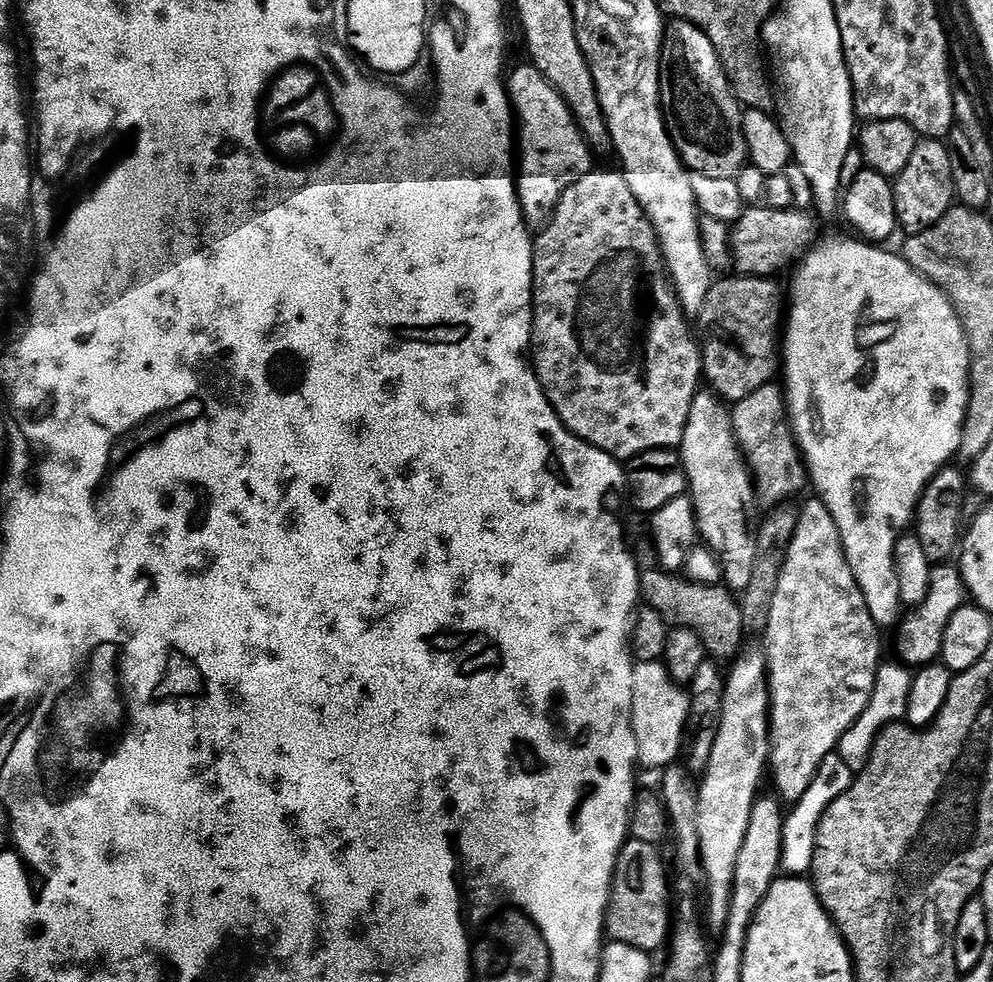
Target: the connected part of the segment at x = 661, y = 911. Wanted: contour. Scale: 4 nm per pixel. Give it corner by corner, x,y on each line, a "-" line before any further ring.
633,838
625,840
620,856
616,859
616,874
612,878
612,898
608,901
606,932
613,941
637,947
638,950
656,954
669,943
674,923
674,904
668,901
668,872
664,869
664,860
660,857
660,848
650,842

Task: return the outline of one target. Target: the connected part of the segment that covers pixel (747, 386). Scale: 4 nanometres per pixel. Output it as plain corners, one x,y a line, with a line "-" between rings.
731,274
732,276
728,276
725,280
717,279
715,283
713,283
712,288
705,296
705,304
702,305
701,310
698,315
698,320
704,323
705,328
712,334
714,334
718,338
710,339
706,344
703,343
702,353
701,353
701,371
703,379
707,384
720,398
727,403
735,404
738,401
742,401
749,395
750,392
754,390
758,390
762,386
766,386
767,384
773,383
777,378
777,374
781,371
782,368
782,339
780,340
780,326
782,330
782,317
786,312
786,292
784,296
784,292
779,288
775,283
777,282
775,279
769,278
767,276
742,276
739,274

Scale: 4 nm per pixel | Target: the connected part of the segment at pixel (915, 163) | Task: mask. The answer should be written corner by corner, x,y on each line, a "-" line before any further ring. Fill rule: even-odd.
936,138
921,139
917,143
914,154
910,156
910,162
906,162
906,170
902,170
899,176
895,177
894,191
896,193
896,219
899,227
901,229
905,228
905,233
924,232
927,228
933,228
954,204
949,145

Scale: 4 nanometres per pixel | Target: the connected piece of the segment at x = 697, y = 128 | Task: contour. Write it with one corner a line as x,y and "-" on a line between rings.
673,19
666,28
663,63
666,65
667,71
662,76
661,95
663,103
668,108
672,107
670,133
680,157
693,173
700,173
710,178
736,180
739,172
744,168
744,163
747,165
750,160
743,128
744,112
736,93
732,90
732,84
724,72
724,63
720,60
710,38
689,20

